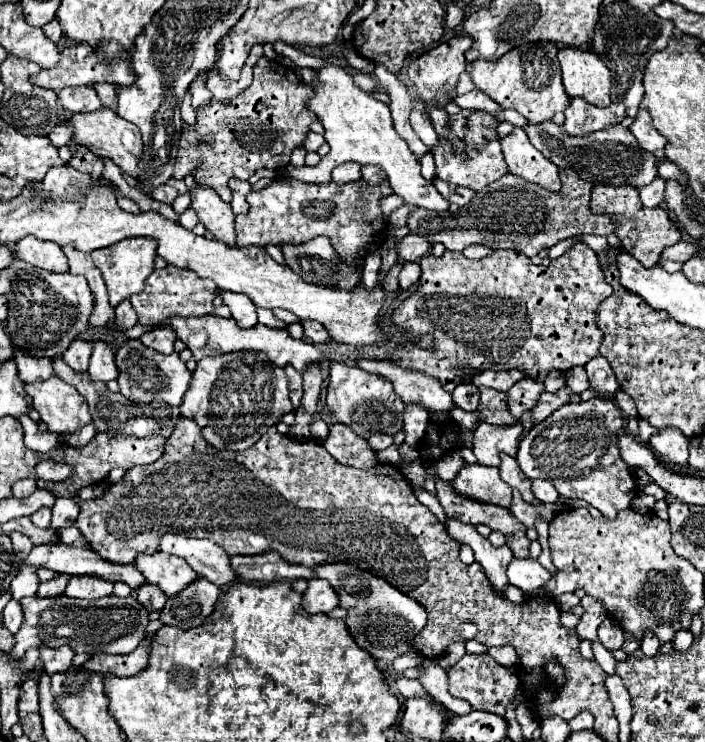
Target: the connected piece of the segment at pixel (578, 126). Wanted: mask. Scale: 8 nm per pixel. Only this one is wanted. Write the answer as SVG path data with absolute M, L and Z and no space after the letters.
M574 98L572 104L564 110L564 114L564 130L570 136L588 136L608 126L620 124L626 118L626 106L614 102L606 108L598 108L588 104L584 98Z

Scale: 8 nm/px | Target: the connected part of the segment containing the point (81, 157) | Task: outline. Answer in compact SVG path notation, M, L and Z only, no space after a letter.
M70 144L70 150L74 152L74 158L68 162L72 168L78 168L80 172L86 172L86 174L90 174L94 180L100 180L100 176L102 176L102 160L94 154L94 152L90 152L88 148L82 148L82 146L78 146L78 144Z

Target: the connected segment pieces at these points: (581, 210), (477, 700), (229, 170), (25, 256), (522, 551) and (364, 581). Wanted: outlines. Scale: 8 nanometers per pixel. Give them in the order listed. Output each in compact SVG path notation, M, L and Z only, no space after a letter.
M562 170L560 180L560 192L550 192L538 184L522 180L520 176L506 174L482 188L480 192L476 192L474 200L460 208L458 214L418 208L410 214L408 228L412 234L426 236L430 244L442 242L448 250L462 252L466 246L482 244L494 250L510 248L526 256L536 256L540 250L552 248L554 244L566 238L582 234L612 234L614 222L610 220L610 216L596 216L590 210L592 184L580 180L580 176L574 170Z
M466 654L462 660L452 664L446 670L446 674L448 674L448 692L454 698L462 698L462 700L470 702L470 706L474 710L492 712L498 716L504 716L504 712L506 712L508 704L514 700L518 684L520 684L516 672L494 662L494 658L490 658L490 654L478 654L478 656Z
M262 56L254 68L254 82L230 100L210 100L196 110L196 126L184 126L179 140L179 150L174 165L174 178L184 180L188 174L194 176L204 188L212 188L224 202L232 202L228 180L240 178L248 180L256 170L270 168L278 170L290 164L290 154L294 148L300 148L310 124L316 116L306 108L310 88L298 78L298 74L286 68L282 62Z
M24 236L16 244L10 246L10 250L16 254L18 260L24 260L32 264L34 268L42 268L48 272L66 272L68 260L60 246L52 242L42 242L34 236Z
M436 478L436 496L440 500L440 504L444 506L446 516L450 518L458 518L466 524L486 524L492 530L498 530L506 536L508 546L512 548L516 558L528 558L528 546L530 540L526 538L526 526L520 524L508 508L502 506L494 506L494 504L486 504L486 502L478 502L472 498L466 498L462 494L458 494L448 482Z
M318 564L314 566L314 578L328 580L338 594L338 606L348 610L346 626L354 642L366 650L372 658L392 664L398 654L412 648L410 640L424 628L426 610L416 600L404 596L384 578L370 574L368 570L350 564Z

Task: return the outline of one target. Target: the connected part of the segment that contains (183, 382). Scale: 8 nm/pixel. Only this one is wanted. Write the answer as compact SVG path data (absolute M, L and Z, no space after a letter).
M126 340L116 352L116 364L120 370L118 376L120 392L128 400L140 404L148 404L152 400L164 400L170 406L180 406L192 378L192 372L186 368L186 364L180 360L176 352L164 356L160 352L154 352L152 348L146 348L140 340Z

